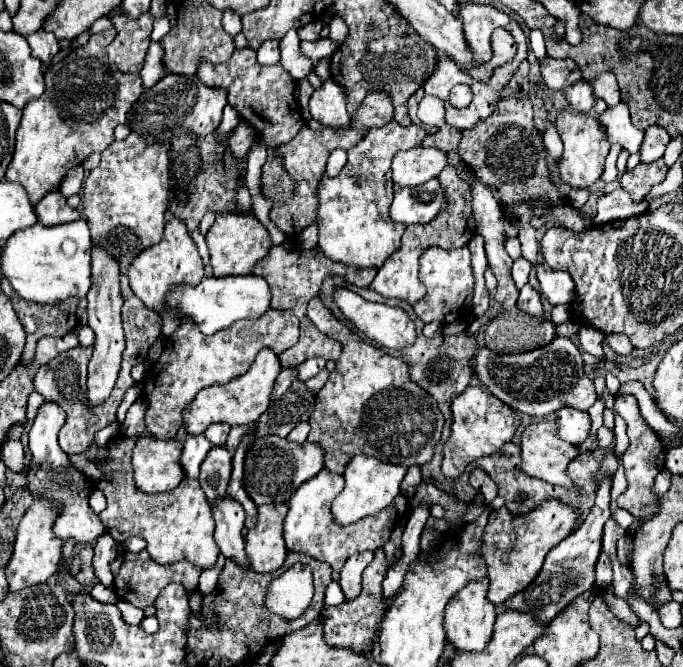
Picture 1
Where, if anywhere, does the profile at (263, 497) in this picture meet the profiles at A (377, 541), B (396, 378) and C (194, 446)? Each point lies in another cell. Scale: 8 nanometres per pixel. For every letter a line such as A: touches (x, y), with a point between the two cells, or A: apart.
A: touches (302, 483)
B: touches (322, 450)
C: apart

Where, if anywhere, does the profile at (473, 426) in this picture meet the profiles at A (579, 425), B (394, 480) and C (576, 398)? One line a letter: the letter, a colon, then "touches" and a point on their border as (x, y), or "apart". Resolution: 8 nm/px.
A: apart
B: apart
C: touches (500, 399)

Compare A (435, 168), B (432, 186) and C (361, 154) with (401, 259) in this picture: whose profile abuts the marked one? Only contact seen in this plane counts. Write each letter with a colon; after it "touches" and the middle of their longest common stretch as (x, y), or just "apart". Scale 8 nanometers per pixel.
A: touches (442, 169)
B: touches (440, 211)
C: touches (395, 250)

